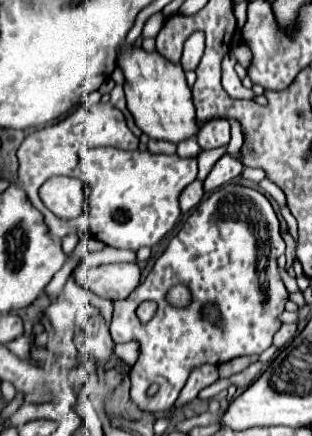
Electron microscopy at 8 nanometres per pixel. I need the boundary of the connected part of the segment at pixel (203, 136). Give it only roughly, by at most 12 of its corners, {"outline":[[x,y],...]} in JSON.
{"outline":[[226,119],[206,123],[196,141],[202,149],[216,149],[230,141]]}

